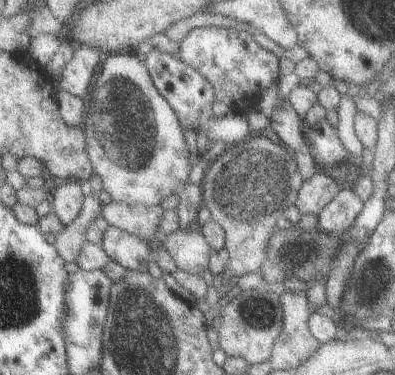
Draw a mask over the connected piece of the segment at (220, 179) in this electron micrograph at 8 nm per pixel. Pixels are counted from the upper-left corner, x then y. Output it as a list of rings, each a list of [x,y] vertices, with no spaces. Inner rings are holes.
[[[252,133],[244,141],[227,145],[216,159],[206,167],[201,183],[202,207],[211,212],[211,219],[216,221],[223,231],[223,248],[228,253],[225,267],[228,267],[232,277],[259,271],[259,267],[265,260],[267,243],[270,234],[275,231],[281,212],[293,205],[298,188],[302,185],[302,179],[297,172],[297,165],[292,161],[292,151],[288,151],[284,145],[270,143],[270,139],[262,139],[262,135]]]

